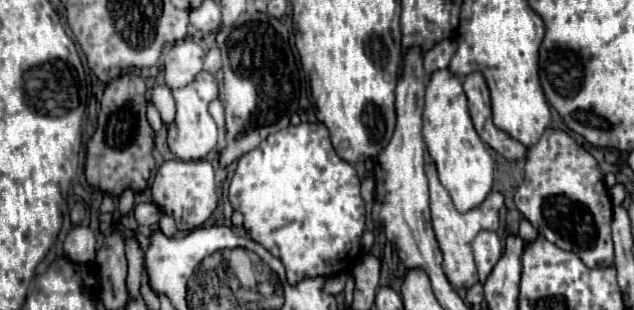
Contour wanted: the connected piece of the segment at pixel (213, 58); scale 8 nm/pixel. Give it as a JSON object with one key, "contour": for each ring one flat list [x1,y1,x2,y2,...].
{"contour":[[218,47,208,49,208,53,206,53,206,57,204,57,204,71,216,75,216,73,220,71,220,67,222,67,222,59,220,59]]}

